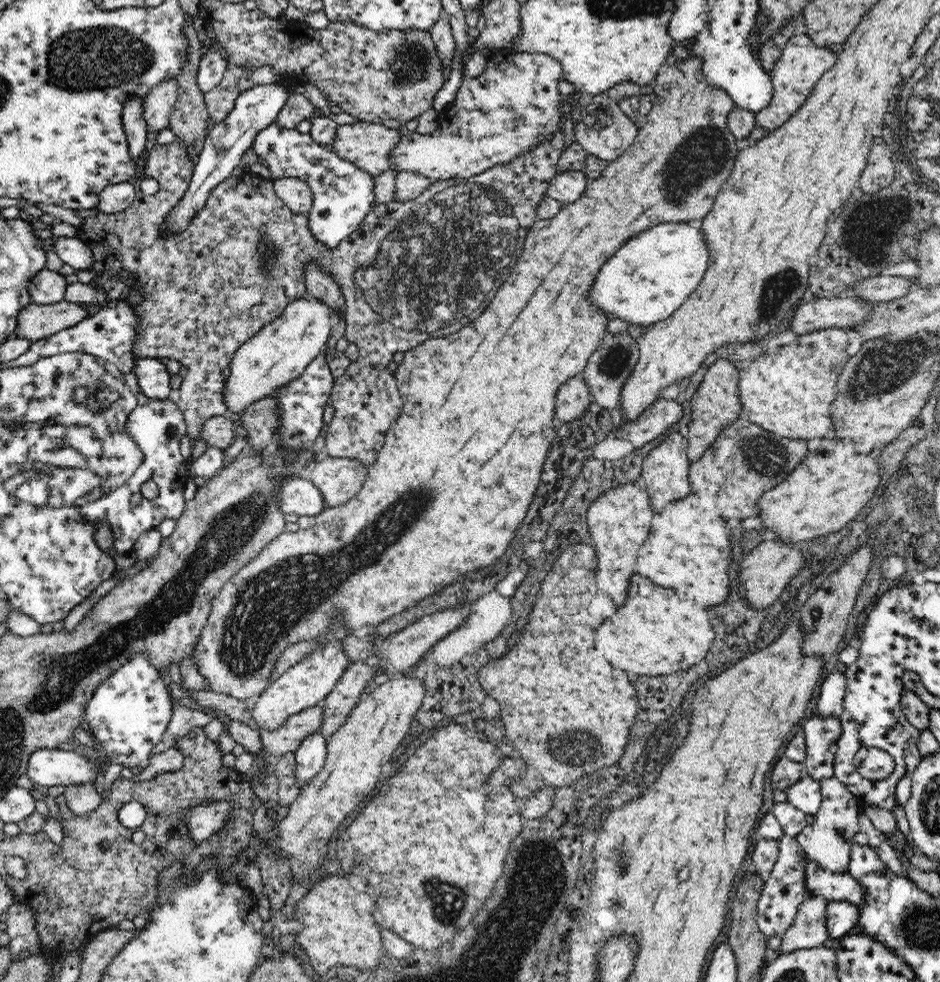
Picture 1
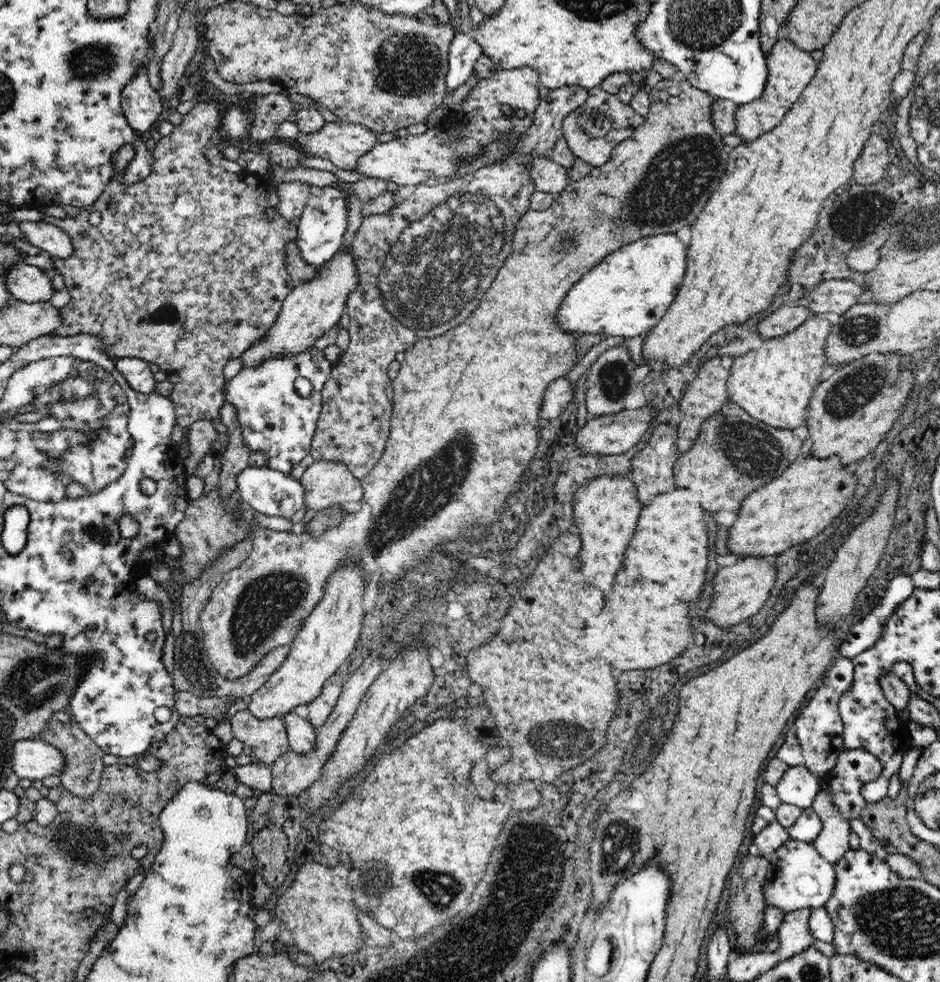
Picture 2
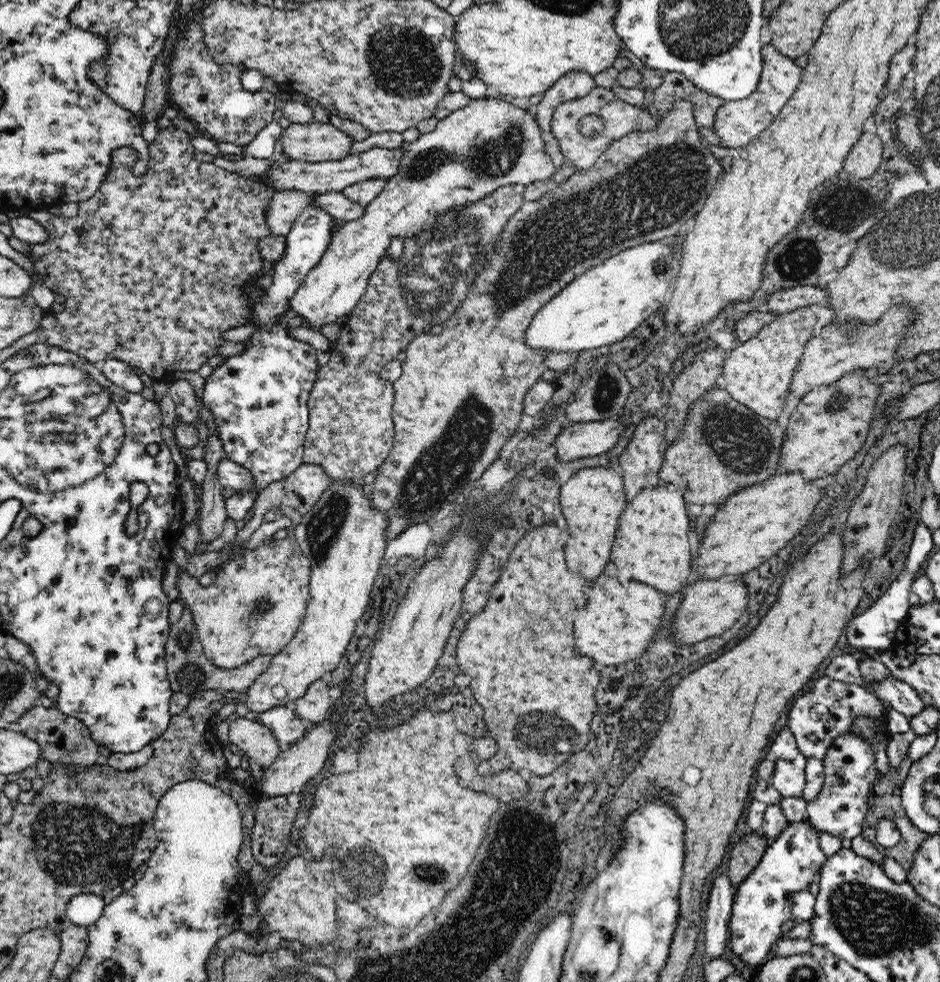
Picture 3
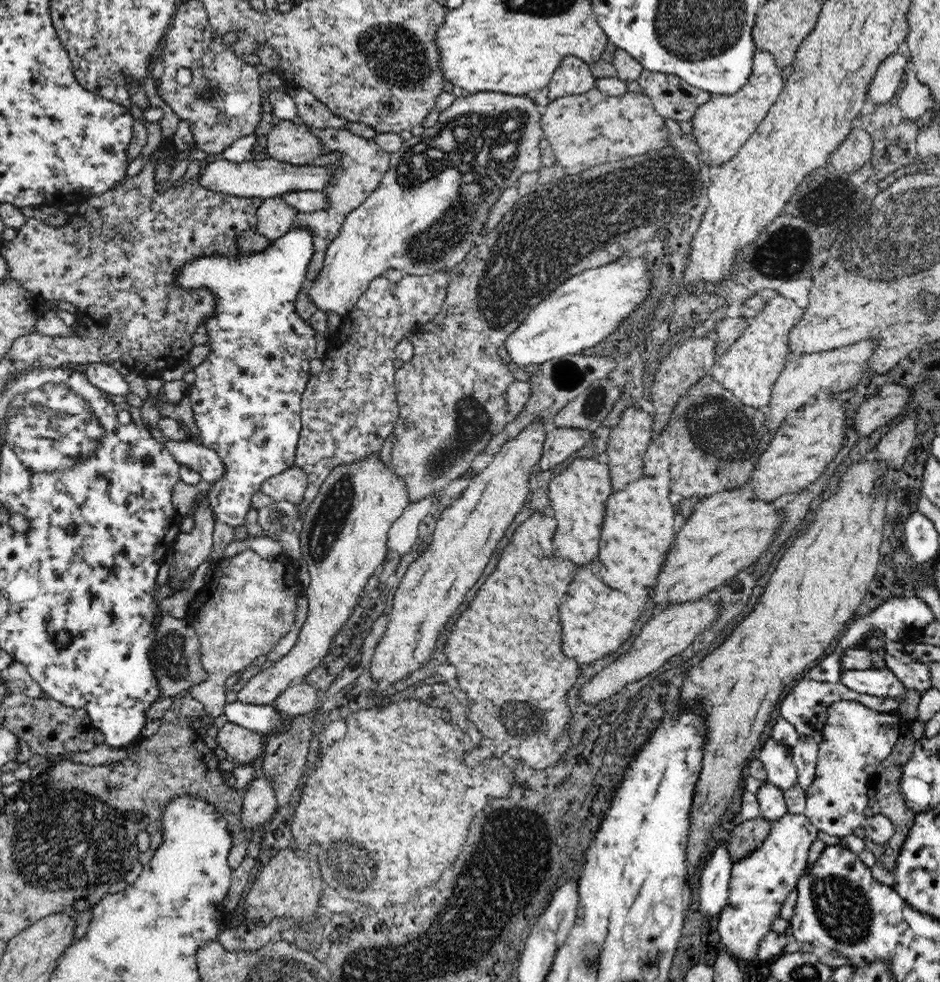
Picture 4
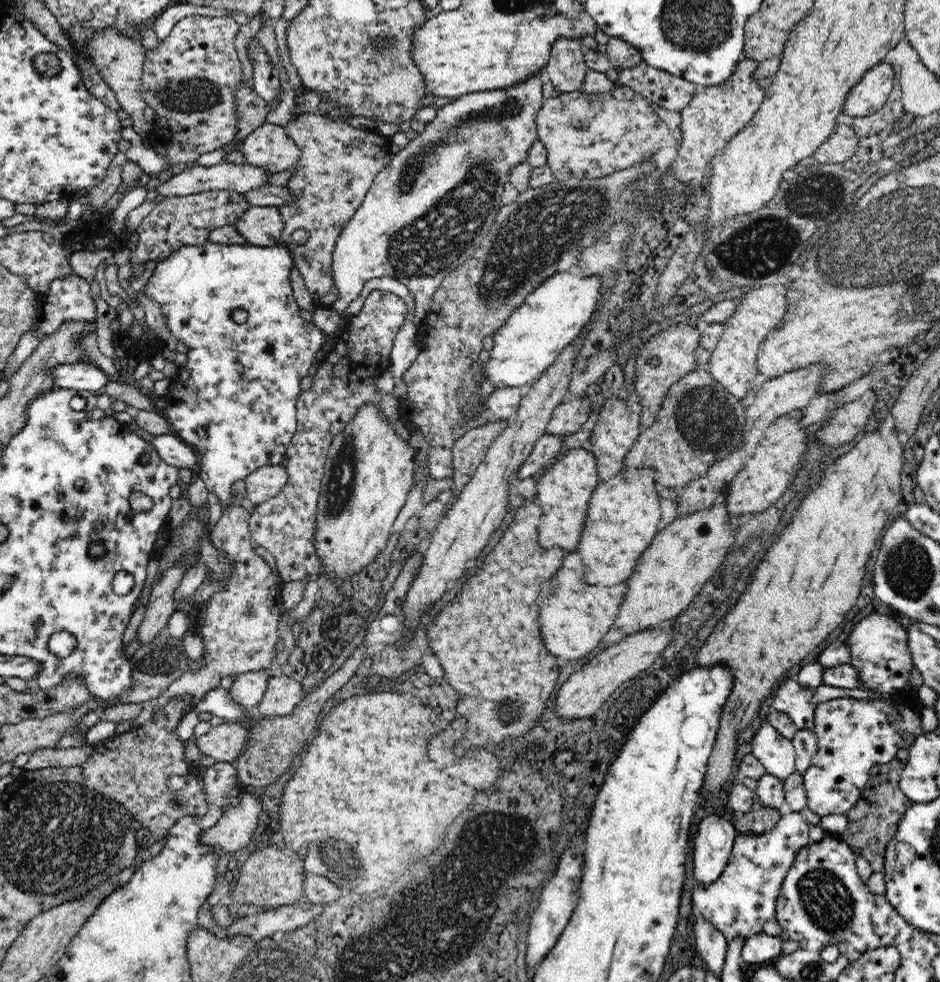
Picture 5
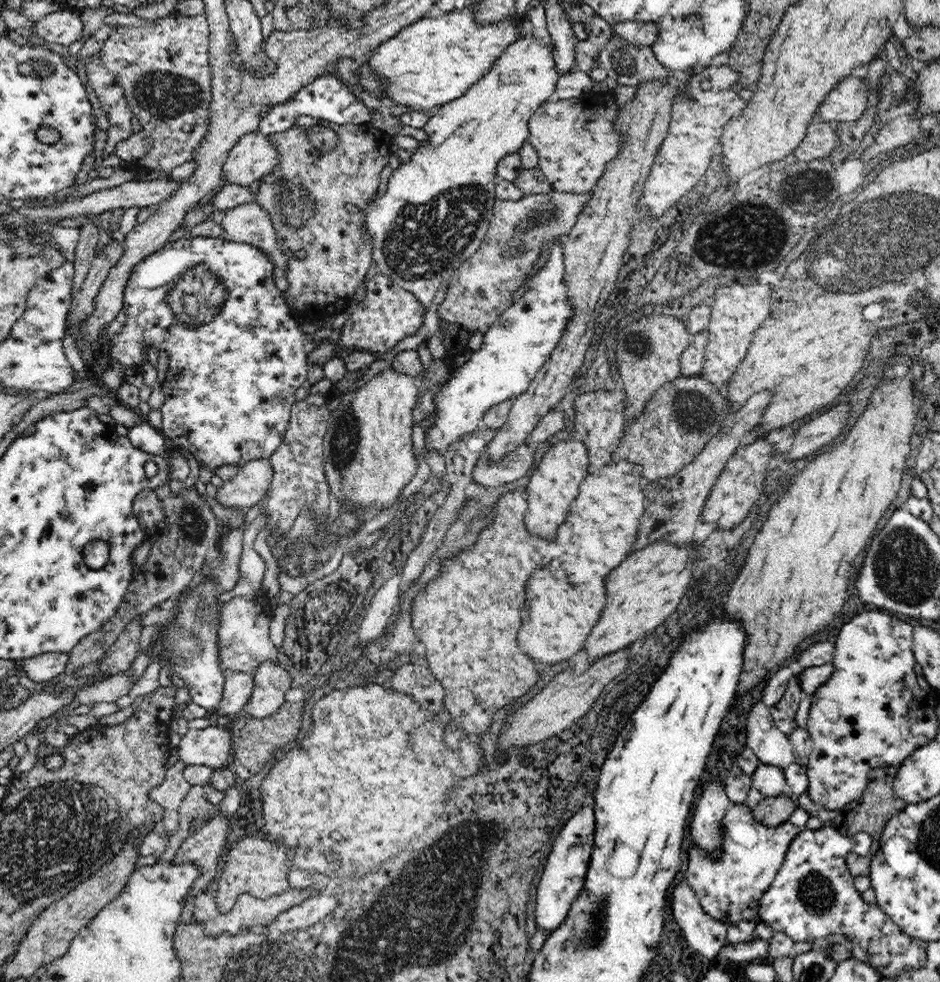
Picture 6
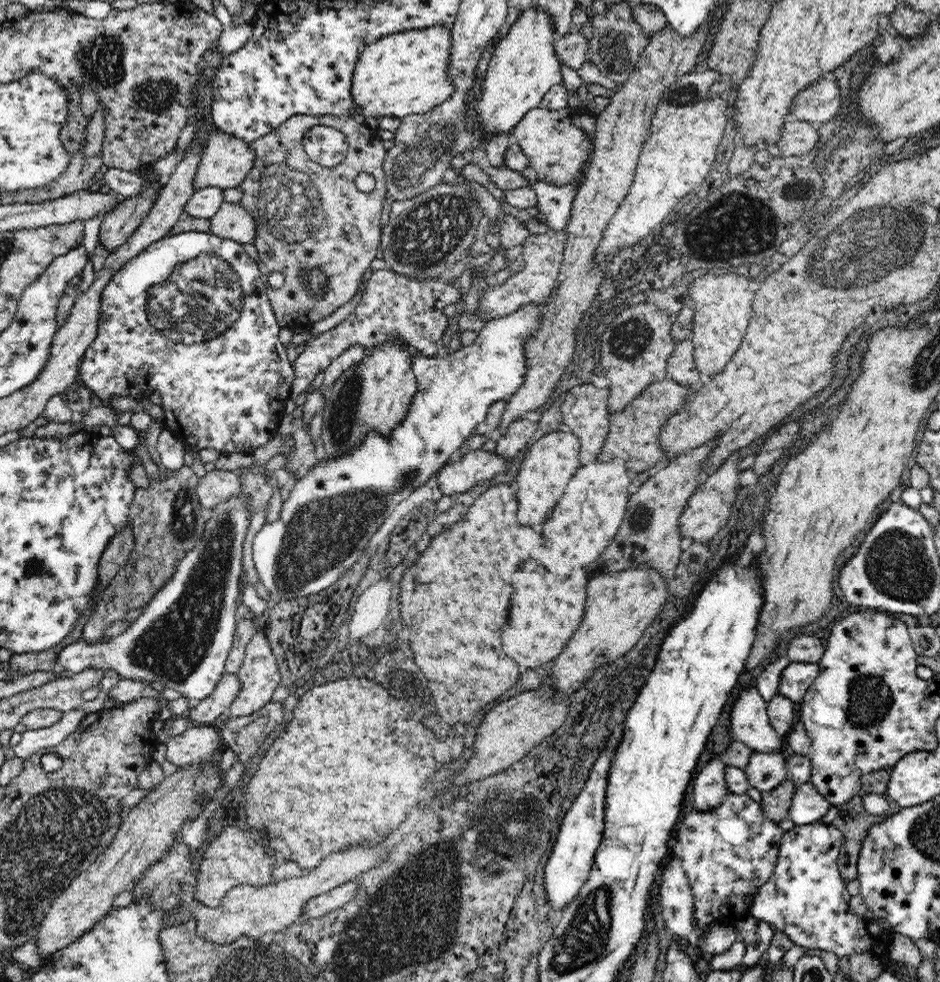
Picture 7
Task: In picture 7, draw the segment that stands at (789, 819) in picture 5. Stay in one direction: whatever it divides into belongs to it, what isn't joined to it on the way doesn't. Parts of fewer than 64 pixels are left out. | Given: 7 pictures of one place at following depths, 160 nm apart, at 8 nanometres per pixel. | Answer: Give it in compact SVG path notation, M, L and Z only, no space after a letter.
M728 792L726 800L706 812L698 812L694 807L681 816L678 830L675 832L674 850L681 859L686 878L694 895L694 924L710 925L712 923L734 926L750 914L753 898L761 886L770 880L779 854L784 829L778 823L765 816L760 803L754 801L747 793Z

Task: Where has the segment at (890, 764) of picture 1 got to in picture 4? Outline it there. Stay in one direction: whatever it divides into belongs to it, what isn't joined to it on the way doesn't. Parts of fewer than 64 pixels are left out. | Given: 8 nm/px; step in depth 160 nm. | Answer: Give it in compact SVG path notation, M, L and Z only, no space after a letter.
M856 701L830 704L826 726L818 736L820 747L816 776L806 793L805 815L825 834L840 839L850 836L866 822L867 783L876 766L892 752L899 736L911 736L910 723L896 712L882 714Z

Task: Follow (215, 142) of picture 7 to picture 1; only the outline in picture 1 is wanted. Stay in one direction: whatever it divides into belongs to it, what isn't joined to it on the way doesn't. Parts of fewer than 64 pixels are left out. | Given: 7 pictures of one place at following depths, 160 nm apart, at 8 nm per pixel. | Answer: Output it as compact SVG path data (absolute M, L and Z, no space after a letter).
M359 121L339 126L334 143L329 148L342 159L376 177L390 170L390 152L402 138L397 129Z

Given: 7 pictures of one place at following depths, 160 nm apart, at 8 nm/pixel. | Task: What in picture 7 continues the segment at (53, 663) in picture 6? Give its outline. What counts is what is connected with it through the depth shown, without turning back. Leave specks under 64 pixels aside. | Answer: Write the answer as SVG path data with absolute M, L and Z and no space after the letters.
M238 492L230 498L226 498L224 502L216 504L212 508L212 516L206 522L204 526L204 534L202 534L202 540L198 542L198 545L194 546L193 550L180 562L175 574L172 579L169 579L167 584L160 588L154 596L152 596L151 602L144 606L143 614L135 620L123 633L115 636L108 637L105 640L100 640L100 642L86 642L83 639L79 639L75 643L65 646L60 652L56 655L55 660L55 669L56 670L66 670L71 673L82 672L84 669L100 669L100 671L106 671L106 674L109 676L114 676L116 673L118 676L123 679L133 680L136 682L160 682L164 688L174 689L183 694L184 697L189 699L192 704L204 698L208 698L210 693L212 693L219 684L221 676L225 673L225 662L230 652L235 628L237 625L237 596L240 594L242 581L244 576L243 567L243 543L245 541L246 531L250 524L250 518L252 517L249 514L249 510L245 507L247 505L247 496L243 492Z

